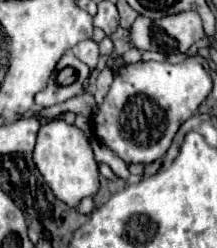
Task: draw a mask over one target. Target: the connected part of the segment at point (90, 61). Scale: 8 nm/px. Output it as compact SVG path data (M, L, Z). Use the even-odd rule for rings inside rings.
M83 40L83 42L79 42L77 46L71 48L71 52L73 52L81 62L85 62L89 68L95 68L95 66L97 66L99 46L97 46L95 40Z

